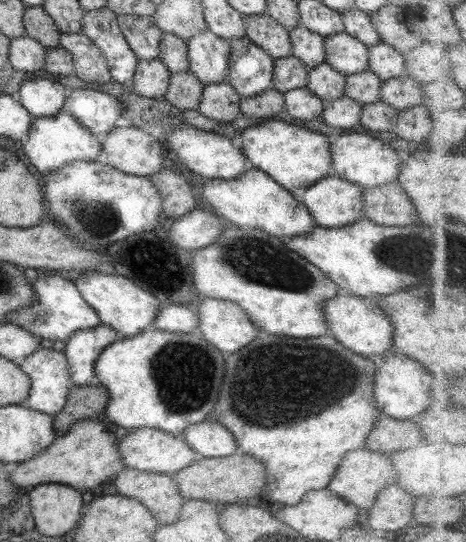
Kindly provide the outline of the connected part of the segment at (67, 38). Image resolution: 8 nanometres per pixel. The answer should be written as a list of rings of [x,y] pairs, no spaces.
[[[82,33],[60,34],[59,45],[71,55],[74,74],[90,85],[110,80],[104,54]]]

